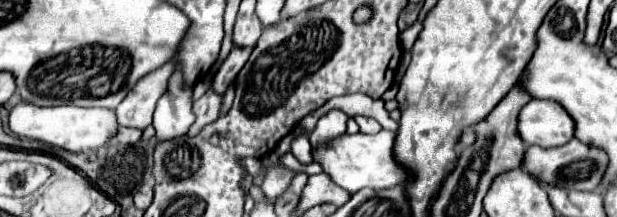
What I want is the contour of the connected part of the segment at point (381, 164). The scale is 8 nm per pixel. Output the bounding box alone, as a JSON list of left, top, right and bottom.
[311,130,407,194]

